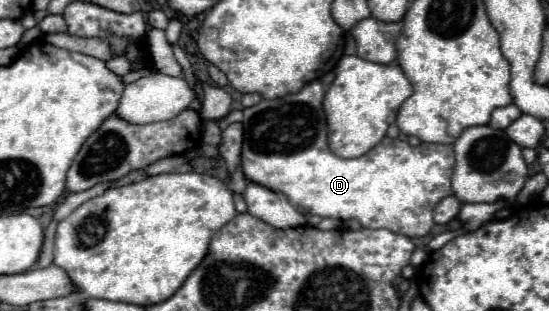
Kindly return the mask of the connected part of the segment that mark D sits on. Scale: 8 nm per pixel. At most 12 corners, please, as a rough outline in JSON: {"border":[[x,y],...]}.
{"border":[[322,81],[244,109],[242,171],[304,215],[424,237],[452,145],[328,149]]}

